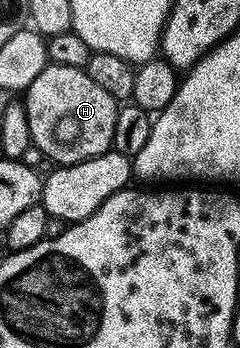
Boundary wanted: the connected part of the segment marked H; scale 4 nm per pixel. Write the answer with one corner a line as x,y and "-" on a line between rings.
49,62
42,74
30,82
28,91
23,93
22,103
26,118
30,118
35,151
49,156
53,165
77,164
112,148
118,102
99,88
83,68

